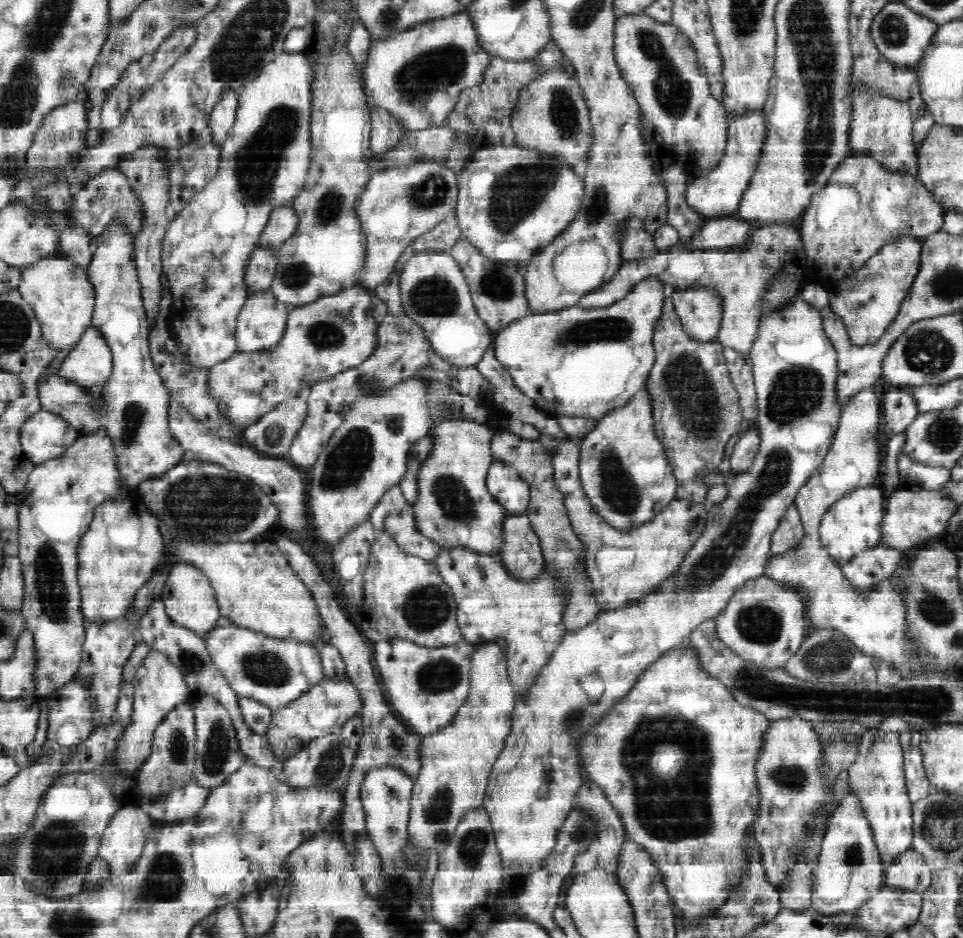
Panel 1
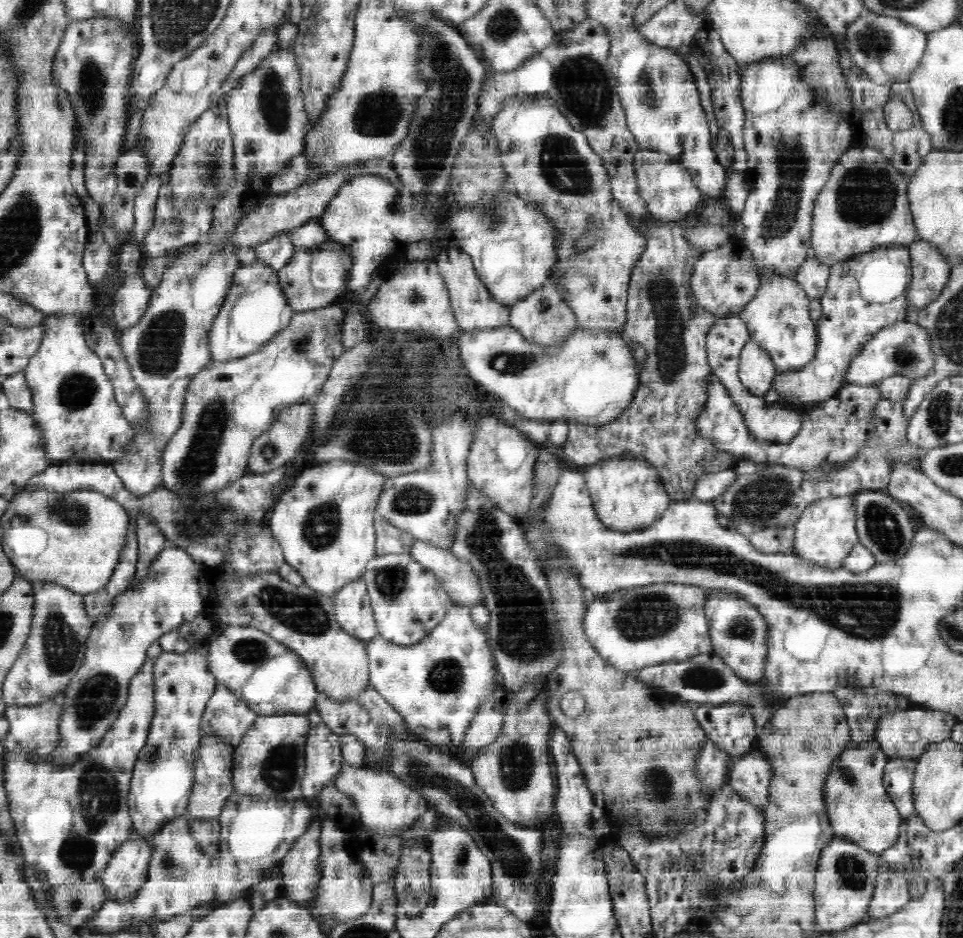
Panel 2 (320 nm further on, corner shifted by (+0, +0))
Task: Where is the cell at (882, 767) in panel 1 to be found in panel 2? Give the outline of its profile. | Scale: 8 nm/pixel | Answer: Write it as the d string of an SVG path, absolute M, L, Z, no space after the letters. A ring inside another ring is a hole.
M877 741L867 742L868 748L846 743L830 765L824 780L824 807L835 837L845 838L865 850L880 854L897 843L904 818L889 796L883 776L889 762Z

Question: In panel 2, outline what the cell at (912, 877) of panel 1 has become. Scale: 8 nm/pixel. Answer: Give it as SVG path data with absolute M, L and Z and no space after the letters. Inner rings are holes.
M904 869L884 871L877 876L877 885L867 916L888 917L910 902L910 874Z

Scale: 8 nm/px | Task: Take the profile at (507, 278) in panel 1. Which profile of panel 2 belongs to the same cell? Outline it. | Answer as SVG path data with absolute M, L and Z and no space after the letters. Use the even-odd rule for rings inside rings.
M446 246L444 249L439 250L434 260L436 260L445 281L446 289L449 290L450 303L460 331L485 331L509 326L510 306L498 302L497 298L494 298L493 294L482 284L469 254L456 246Z

